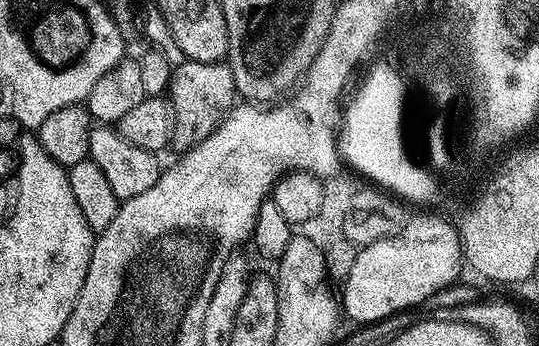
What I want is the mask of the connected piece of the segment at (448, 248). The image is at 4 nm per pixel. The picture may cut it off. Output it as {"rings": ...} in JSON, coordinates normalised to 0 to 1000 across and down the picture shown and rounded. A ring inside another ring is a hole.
{"rings":[[[816,627],[751,636],[740,673],[673,711],[657,749],[646,801],[635,812],[635,905],[670,942],[750,896],[770,896],[792,858],[824,835],[857,777],[853,676],[844,647]]]}

